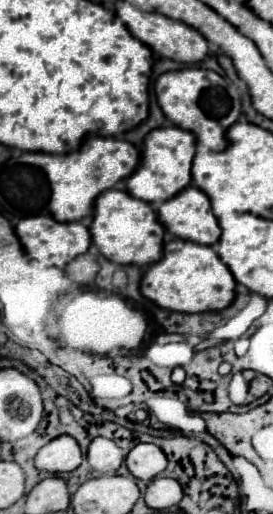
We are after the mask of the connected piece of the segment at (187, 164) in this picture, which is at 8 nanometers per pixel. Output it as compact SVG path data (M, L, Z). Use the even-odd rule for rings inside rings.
M174 125L150 131L144 139L142 163L138 165L138 171L134 171L130 179L126 179L128 193L136 199L152 203L152 207L158 207L166 199L172 199L174 195L178 195L178 191L190 185L194 155L196 155L196 139L194 135L190 135L190 131Z

